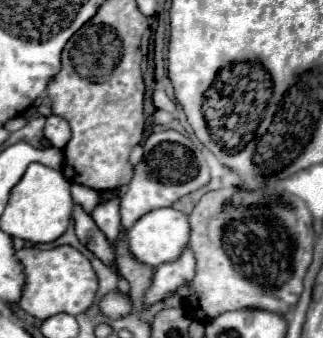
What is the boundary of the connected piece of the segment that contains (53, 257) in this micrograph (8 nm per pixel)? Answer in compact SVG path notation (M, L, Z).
M31 246L31 248L19 250L17 256L27 270L27 284L25 284L23 296L19 300L19 306L27 314L31 314L39 320L47 320L59 312L77 316L93 304L97 288L99 288L97 274L95 274L91 262L77 248L57 246L53 250L39 250L39 248Z

